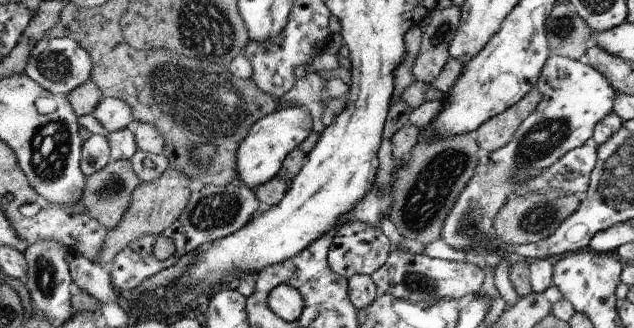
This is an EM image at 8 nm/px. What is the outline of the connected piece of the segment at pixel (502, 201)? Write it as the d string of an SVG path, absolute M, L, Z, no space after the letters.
M555 53L546 60L536 87L541 92L541 101L537 108L521 123L521 127L517 129L508 144L489 154L481 154L475 167L475 174L459 193L454 207L444 220L440 238L456 251L466 252L467 256L471 256L475 250L480 250L488 241L496 239L495 218L505 207L509 197L523 194L520 189L525 182L534 180L568 152L581 148L592 140L594 128L608 112L612 112L613 99L617 95L605 74L602 74L595 66L586 64L584 60L573 60Z

